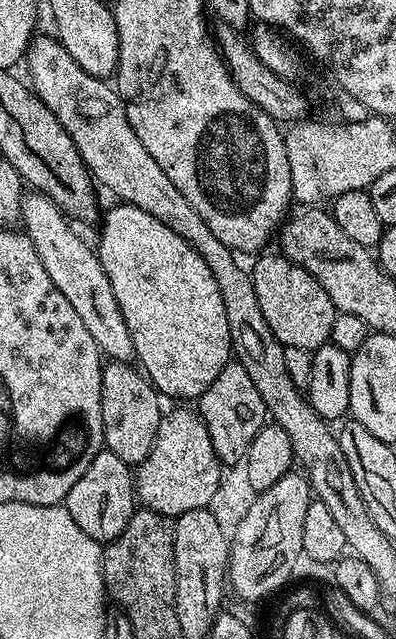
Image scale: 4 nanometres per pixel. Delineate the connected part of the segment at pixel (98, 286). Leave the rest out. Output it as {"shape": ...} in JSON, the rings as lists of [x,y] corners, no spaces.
{"shape":[[[24,193],[19,216],[22,229],[33,244],[45,272],[49,272],[49,280],[53,280],[57,292],[61,292],[65,300],[73,304],[73,312],[81,316],[81,324],[85,332],[93,336],[100,355],[130,363],[135,358],[133,336],[129,332],[129,324],[125,324],[125,316],[121,316],[117,296],[113,296],[113,284],[109,284],[109,276],[105,276],[105,268],[101,268],[101,260],[92,243],[90,246],[71,227],[74,225],[67,215],[43,193]]]}

